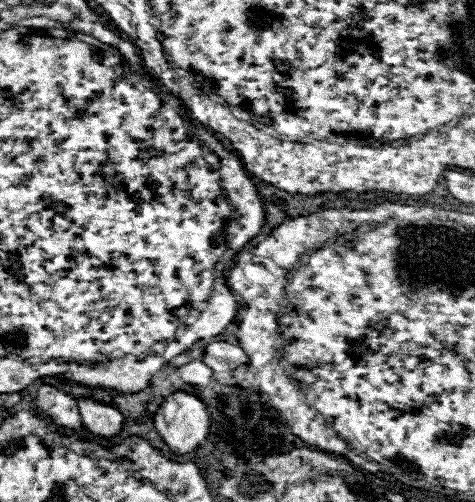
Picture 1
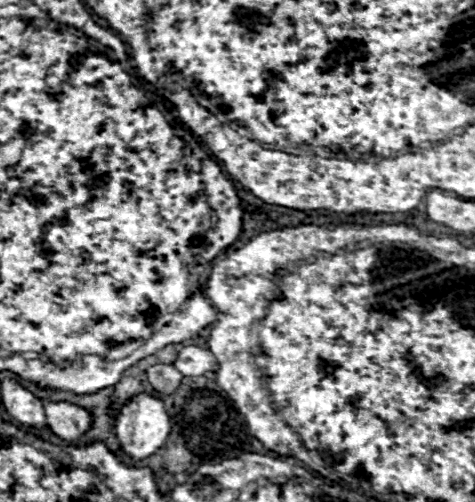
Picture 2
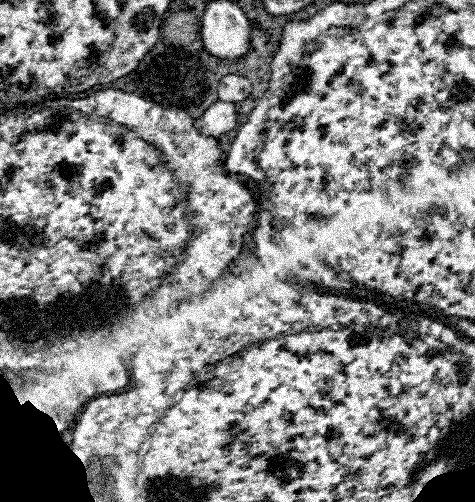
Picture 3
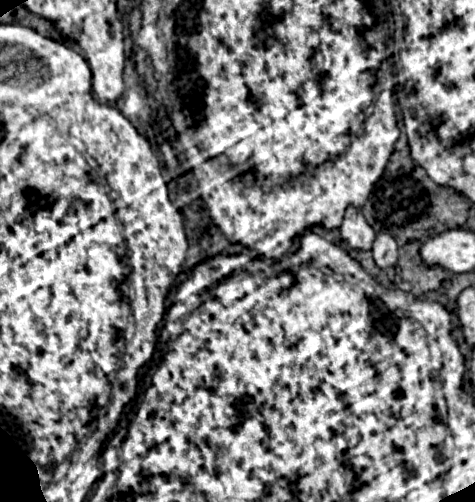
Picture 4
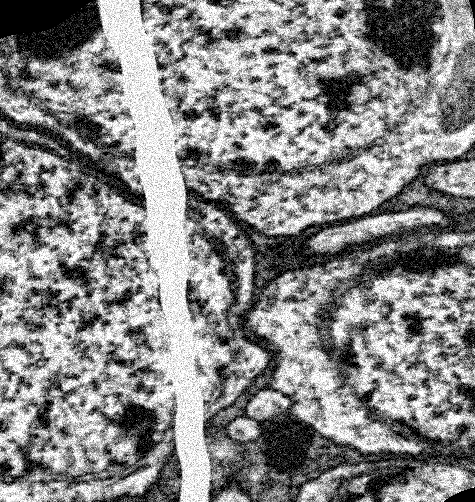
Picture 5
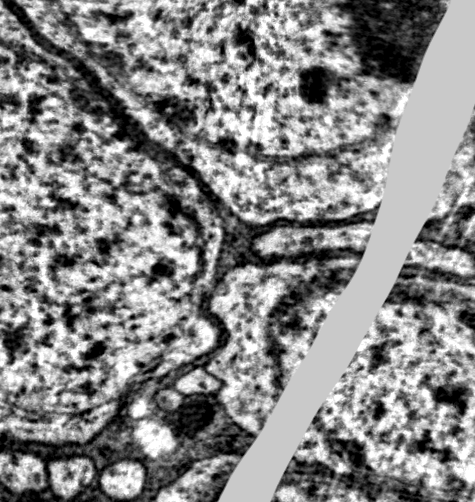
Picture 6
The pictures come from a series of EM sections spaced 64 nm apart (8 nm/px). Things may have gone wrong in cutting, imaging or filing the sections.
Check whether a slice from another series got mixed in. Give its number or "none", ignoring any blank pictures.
none

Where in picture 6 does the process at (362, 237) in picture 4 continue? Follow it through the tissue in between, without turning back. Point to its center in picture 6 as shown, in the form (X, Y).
(196, 381)

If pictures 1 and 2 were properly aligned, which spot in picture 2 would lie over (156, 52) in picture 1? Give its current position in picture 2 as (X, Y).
(145, 50)

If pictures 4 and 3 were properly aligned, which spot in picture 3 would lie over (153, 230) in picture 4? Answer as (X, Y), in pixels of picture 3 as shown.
(247, 313)

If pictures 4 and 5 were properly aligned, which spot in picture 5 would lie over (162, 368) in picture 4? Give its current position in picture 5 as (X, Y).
(119, 198)

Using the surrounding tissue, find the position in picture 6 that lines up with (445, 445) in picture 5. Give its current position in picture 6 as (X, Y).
(371, 475)

